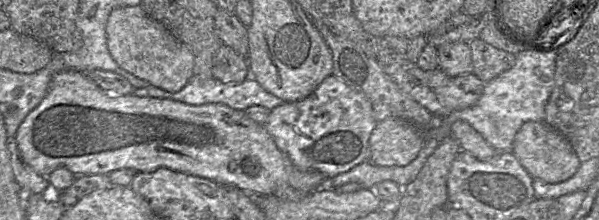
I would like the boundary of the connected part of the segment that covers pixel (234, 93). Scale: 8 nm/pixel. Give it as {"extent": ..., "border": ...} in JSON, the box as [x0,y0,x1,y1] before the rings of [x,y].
{"extent":[133,75,284,110],"border":[[[193,75],[188,82],[179,91],[167,91],[153,85],[135,88],[133,94],[136,96],[148,96],[155,98],[167,98],[177,100],[191,105],[202,105],[207,103],[224,104],[236,110],[245,110],[250,106],[262,106],[273,109],[281,105],[284,101],[267,92],[254,78],[251,76],[241,83],[223,83],[214,78],[199,78]]]}

